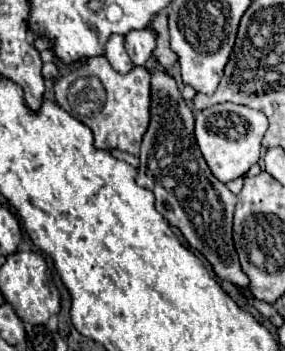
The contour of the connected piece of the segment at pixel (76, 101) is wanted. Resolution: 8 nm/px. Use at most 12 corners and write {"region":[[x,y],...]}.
{"region":[[97,55],[57,79],[95,147],[139,155],[151,73]]}

